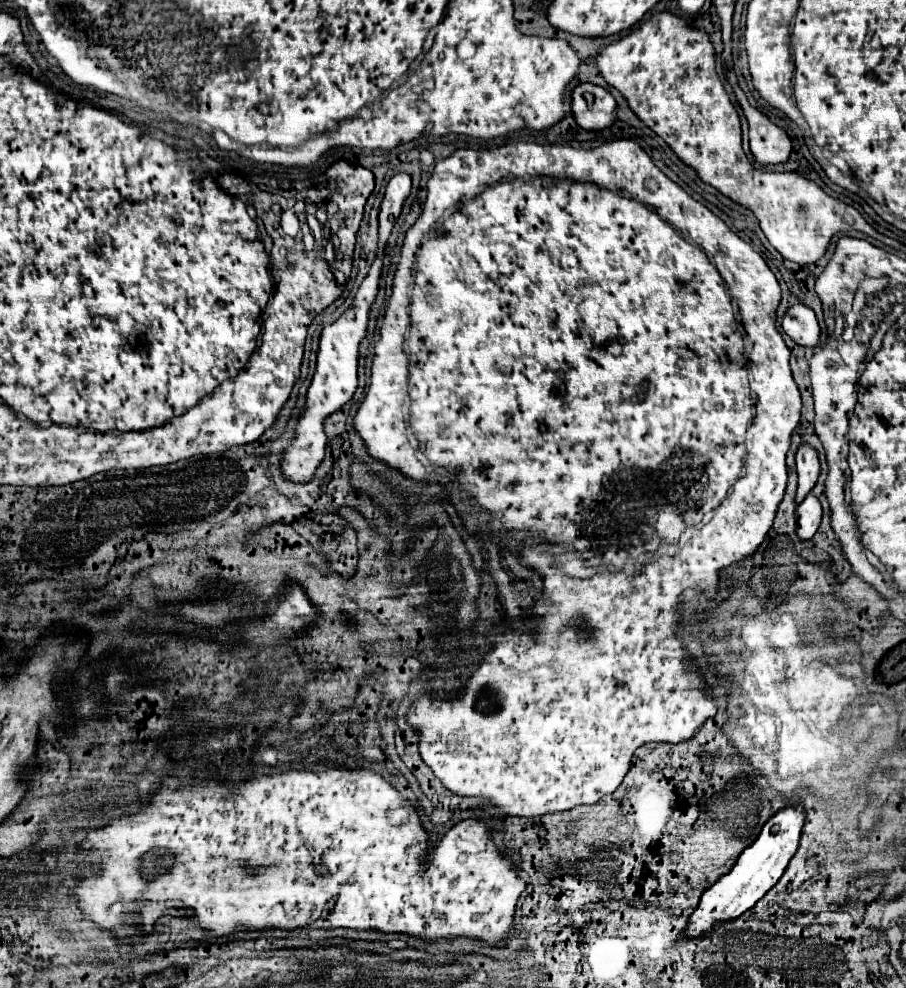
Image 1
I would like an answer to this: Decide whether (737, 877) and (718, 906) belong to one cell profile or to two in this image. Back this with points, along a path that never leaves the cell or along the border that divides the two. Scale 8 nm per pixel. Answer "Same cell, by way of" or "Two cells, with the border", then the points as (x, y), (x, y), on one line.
Same cell, by way of (729, 892)

